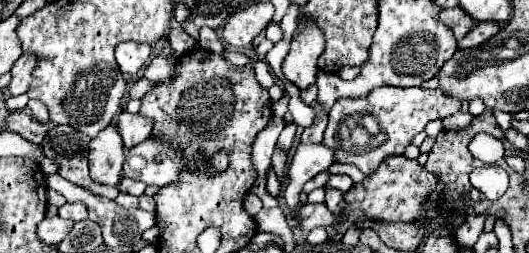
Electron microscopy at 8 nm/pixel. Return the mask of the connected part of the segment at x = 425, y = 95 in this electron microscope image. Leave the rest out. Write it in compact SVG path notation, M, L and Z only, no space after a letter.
M377 87L367 97L339 99L333 105L329 111L329 125L323 143L335 149L337 163L355 165L365 175L369 175L385 157L403 153L405 147L411 145L413 137L421 133L429 121L455 115L459 109L461 101L449 99L441 89Z

